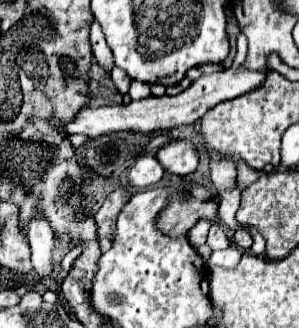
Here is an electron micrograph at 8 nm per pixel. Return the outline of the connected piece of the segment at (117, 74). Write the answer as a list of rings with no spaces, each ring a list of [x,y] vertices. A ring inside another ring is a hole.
[[[114,67],[110,72],[114,85],[122,95],[126,95],[132,79],[120,68]]]

